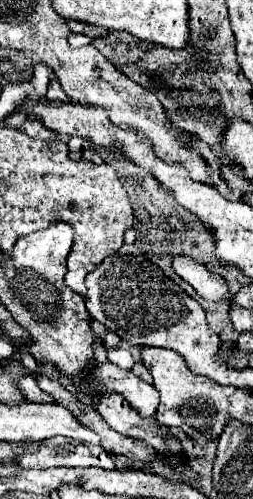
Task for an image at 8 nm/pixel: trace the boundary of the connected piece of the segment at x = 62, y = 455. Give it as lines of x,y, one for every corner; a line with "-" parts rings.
46,439
36,453
28,453
16,459
26,469
48,469
48,467
102,467
114,469
108,453
98,445
88,443
56,443

